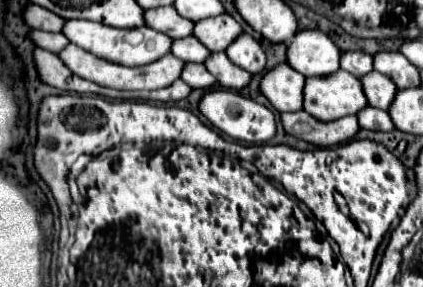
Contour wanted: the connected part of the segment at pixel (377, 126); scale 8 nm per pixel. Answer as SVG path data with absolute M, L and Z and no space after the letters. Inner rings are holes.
M368 106L368 108L362 108L356 116L358 116L360 128L374 130L374 132L390 132L390 130L394 130L394 124L392 124L388 112L384 112L384 110Z

